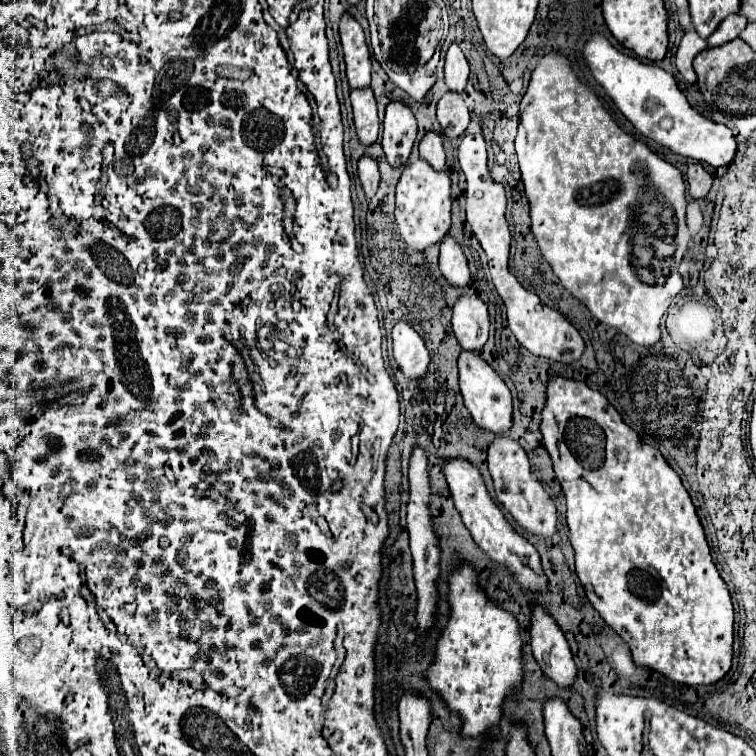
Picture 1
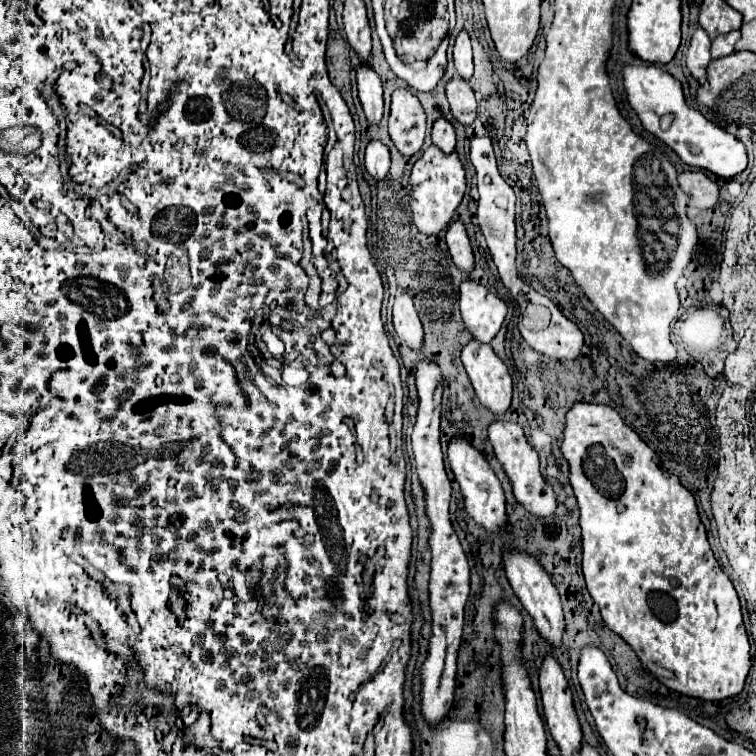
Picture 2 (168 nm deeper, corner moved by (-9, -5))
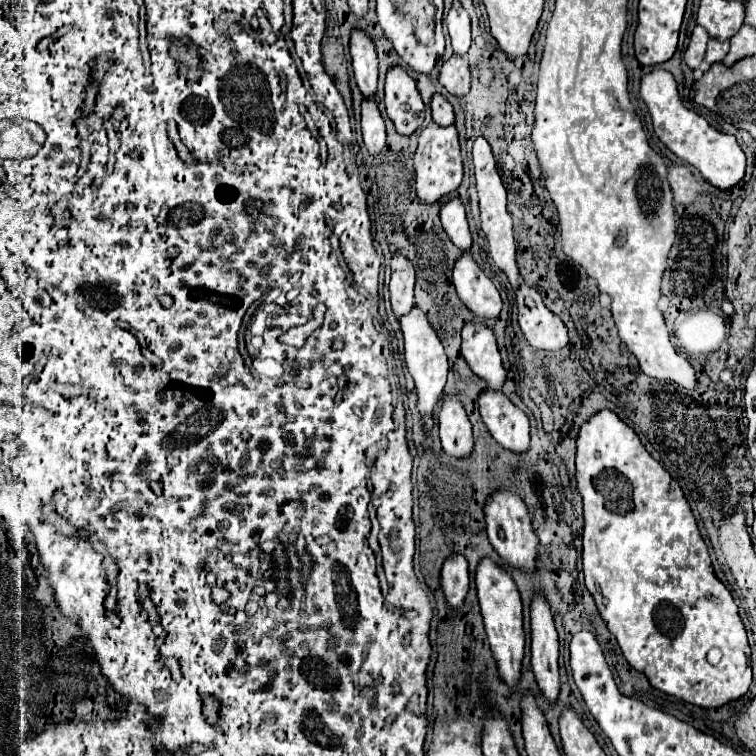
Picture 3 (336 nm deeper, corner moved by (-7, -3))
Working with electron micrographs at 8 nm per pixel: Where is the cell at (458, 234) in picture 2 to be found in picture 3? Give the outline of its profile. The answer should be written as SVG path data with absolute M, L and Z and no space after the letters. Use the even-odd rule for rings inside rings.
M457 198L443 204L443 208L441 208L441 224L443 224L447 236L451 238L451 242L461 252L467 252L471 248L471 234L469 234L469 226L467 226L465 208L461 206L461 202Z

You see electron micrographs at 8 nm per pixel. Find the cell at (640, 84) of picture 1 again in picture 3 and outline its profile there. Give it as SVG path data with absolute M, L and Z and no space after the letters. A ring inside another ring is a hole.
M655 68L653 72L643 74L639 82L639 94L649 108L649 114L653 118L653 130L659 136L659 140L683 162L693 164L705 176L707 182L711 182L717 188L731 188L743 178L745 154L737 138L731 134L717 132L707 124L703 116L697 116L695 112L687 110L679 100L679 92L675 90L675 78L671 76L671 72Z

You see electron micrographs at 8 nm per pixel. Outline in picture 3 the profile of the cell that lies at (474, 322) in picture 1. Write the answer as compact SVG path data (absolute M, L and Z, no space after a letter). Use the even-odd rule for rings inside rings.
M463 254L453 268L453 286L459 300L475 314L475 318L497 318L503 300L493 282L483 274L469 254Z

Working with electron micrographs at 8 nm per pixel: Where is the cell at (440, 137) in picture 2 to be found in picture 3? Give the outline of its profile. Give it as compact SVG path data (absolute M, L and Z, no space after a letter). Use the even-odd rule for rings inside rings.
M435 94L435 96L433 96L433 100L431 100L431 110L433 110L433 120L435 120L439 126L447 128L447 126L451 126L451 124L455 122L453 108L451 108L451 104L449 104L441 94Z

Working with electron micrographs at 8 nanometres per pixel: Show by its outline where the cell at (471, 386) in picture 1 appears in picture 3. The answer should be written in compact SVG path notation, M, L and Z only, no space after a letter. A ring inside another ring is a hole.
M465 324L463 332L463 344L461 344L461 354L467 360L471 372L481 378L489 390L501 392L507 372L503 368L497 342L493 332L483 326L483 324Z

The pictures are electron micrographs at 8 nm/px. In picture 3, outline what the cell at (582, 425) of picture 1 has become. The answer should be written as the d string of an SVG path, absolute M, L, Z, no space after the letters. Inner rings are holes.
M599 410L595 412L581 428L577 434L577 458L575 458L575 468L577 468L577 490L583 498L583 510L585 510L585 528L583 528L583 574L585 574L585 586L591 592L597 610L601 614L601 618L605 620L609 632L617 638L619 648L623 652L623 656L627 658L627 662L643 672L649 682L653 684L653 688L659 688L661 692L669 694L669 696L677 696L685 702L691 702L695 706L701 708L717 708L727 704L729 700L737 700L741 698L749 686L751 686L751 648L747 644L747 634L745 628L741 624L739 612L737 612L737 604L731 596L731 592L725 588L725 584L715 576L713 566L711 566L711 558L709 558L709 550L699 534L695 516L691 512L689 502L683 496L681 486L669 476L669 472L645 450L645 446L641 444L639 436L623 422L619 420L619 416L611 410ZM711 648L719 648L723 652L723 658L717 666L707 662L707 652Z

